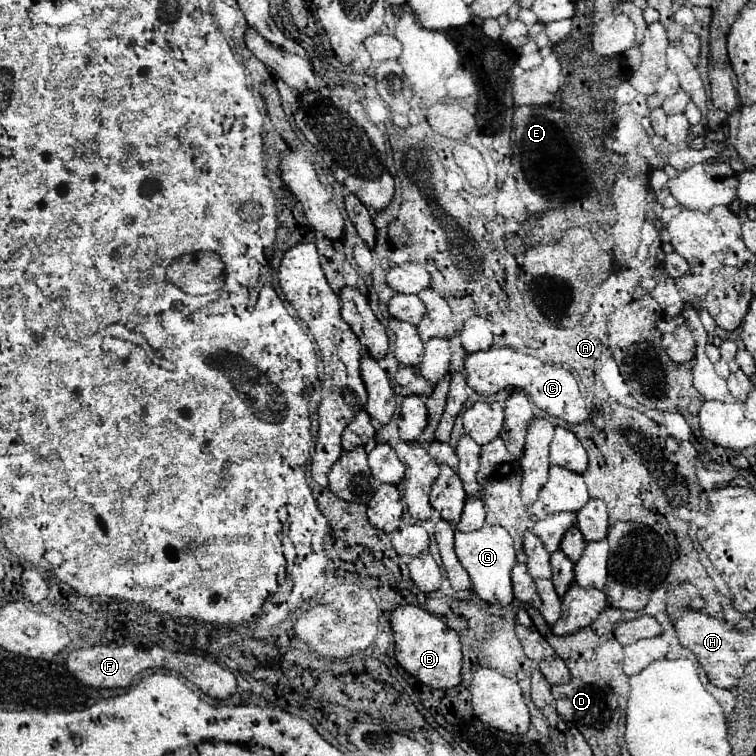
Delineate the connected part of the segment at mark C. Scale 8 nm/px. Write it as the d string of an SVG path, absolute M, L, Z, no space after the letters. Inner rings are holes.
M492 346L484 352L466 354L464 370L466 370L466 382L476 394L490 396L490 394L502 390L506 384L512 384L516 388L526 390L530 394L532 402L550 416L558 416L558 418L562 418L566 422L572 422L572 424L584 422L588 418L586 400L582 398L574 376L564 366L544 364L530 354L524 354L522 350L514 350L514 348L508 348L508 346L504 346L504 348Z

